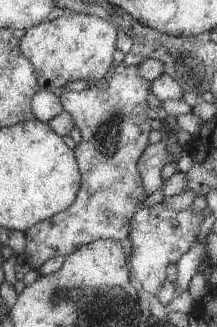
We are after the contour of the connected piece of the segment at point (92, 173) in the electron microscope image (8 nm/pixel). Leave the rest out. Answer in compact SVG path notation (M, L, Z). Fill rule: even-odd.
M120 62L114 68L113 73L106 78L105 83L92 86L92 88L88 87L82 91L67 90L61 94L62 106L75 119L75 125L81 133L80 144L74 146L74 149L82 171L82 182L75 202L65 211L59 212L54 217L47 218L25 230L26 248L22 260L30 268L38 271L46 260L56 258L56 256L67 257L81 246L99 239L112 239L116 242L122 242L130 237L131 221L134 220L135 214L142 207L142 202L148 198L137 164L142 152L150 144L148 135L152 131L150 126L152 120L147 113L147 109L150 108L147 98L151 93L151 86L152 82L148 82L140 76L138 66L126 66L124 62Z

